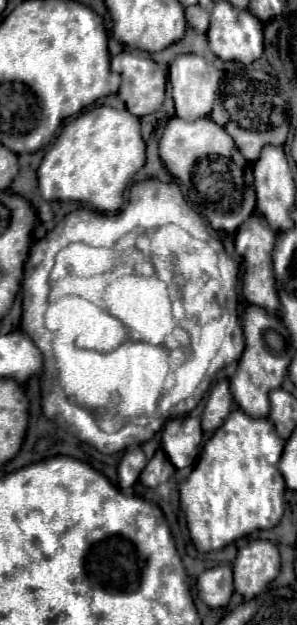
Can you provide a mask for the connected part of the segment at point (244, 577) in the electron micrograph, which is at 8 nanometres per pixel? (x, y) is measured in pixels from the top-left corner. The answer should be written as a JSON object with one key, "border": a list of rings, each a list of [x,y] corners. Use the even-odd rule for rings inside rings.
{"border":[[[250,541],[234,561],[234,589],[246,601],[262,593],[280,573],[278,547],[272,541]]]}

